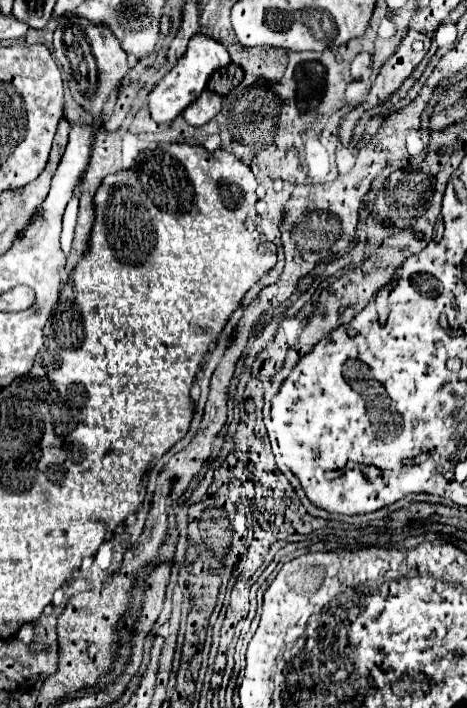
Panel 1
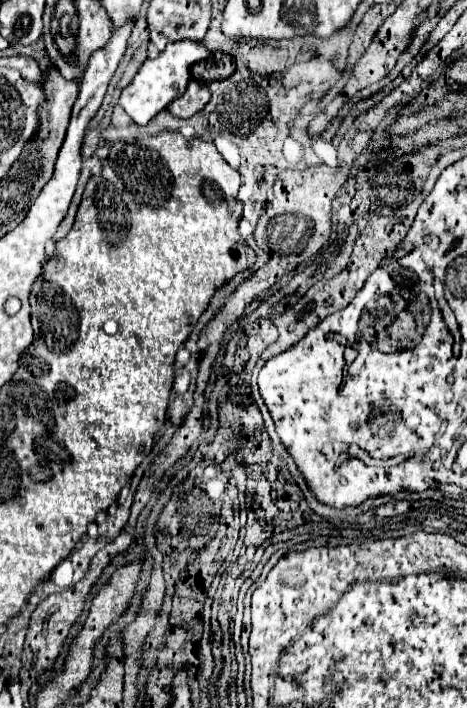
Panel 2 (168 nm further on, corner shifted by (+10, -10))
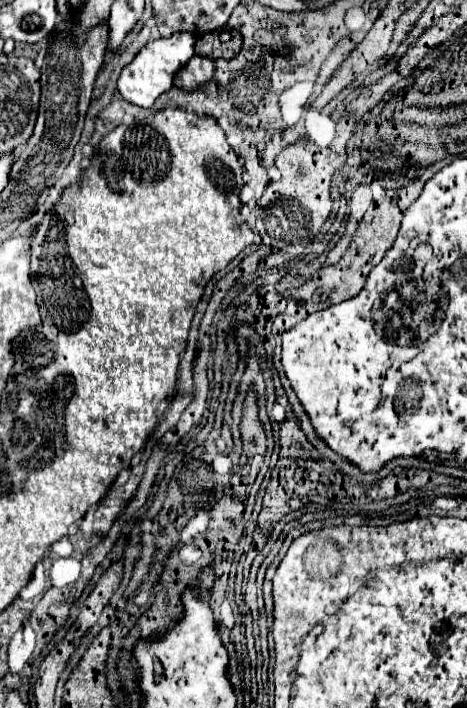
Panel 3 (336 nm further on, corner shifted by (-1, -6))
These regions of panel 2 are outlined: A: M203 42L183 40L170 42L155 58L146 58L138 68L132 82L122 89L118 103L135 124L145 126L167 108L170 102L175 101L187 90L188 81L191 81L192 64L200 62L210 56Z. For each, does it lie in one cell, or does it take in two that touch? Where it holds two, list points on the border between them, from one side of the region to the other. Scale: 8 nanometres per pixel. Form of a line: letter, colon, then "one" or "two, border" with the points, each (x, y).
A: one

